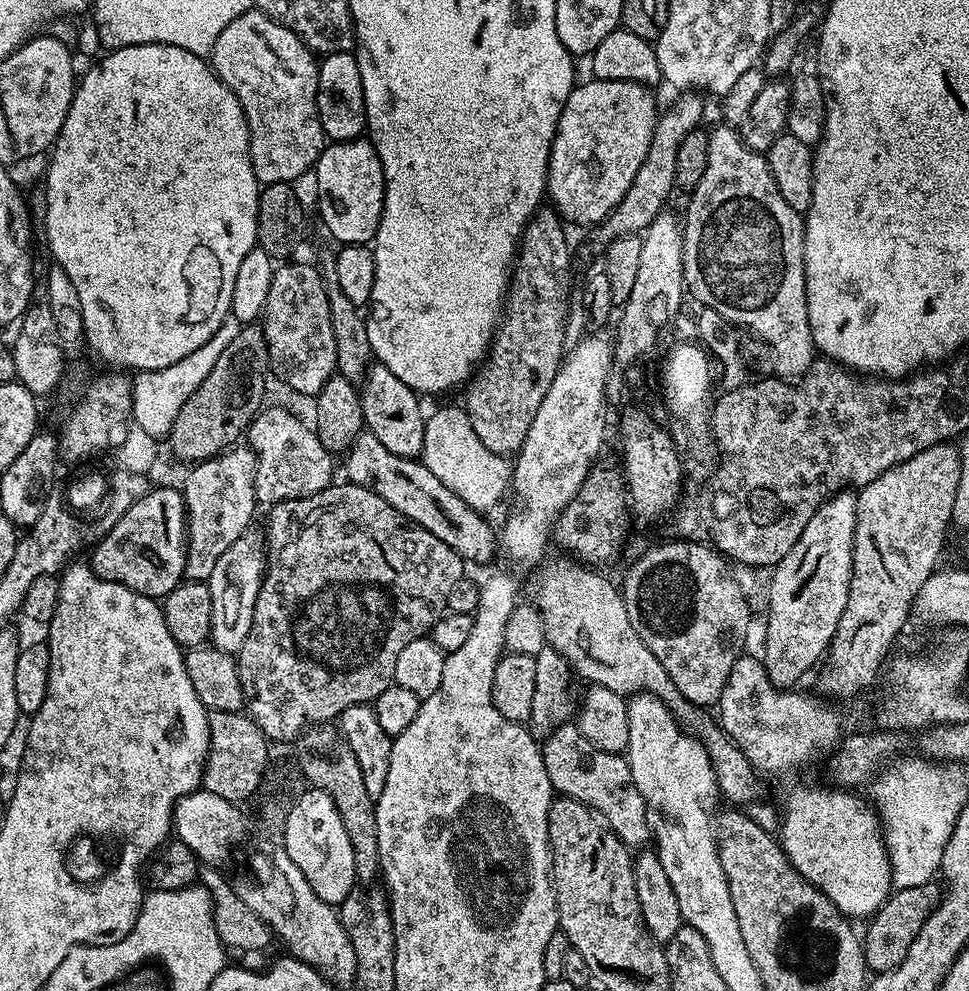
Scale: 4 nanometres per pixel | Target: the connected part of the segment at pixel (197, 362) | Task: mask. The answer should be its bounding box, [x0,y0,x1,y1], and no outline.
[132,316,241,440]

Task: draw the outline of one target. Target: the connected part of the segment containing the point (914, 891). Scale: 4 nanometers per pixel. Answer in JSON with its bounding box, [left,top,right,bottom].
[862,882,942,973]

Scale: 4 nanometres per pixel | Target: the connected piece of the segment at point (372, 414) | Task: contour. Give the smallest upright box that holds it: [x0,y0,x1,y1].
[358,362,426,457]

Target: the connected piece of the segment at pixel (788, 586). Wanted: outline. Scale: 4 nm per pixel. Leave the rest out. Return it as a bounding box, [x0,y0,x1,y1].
[762,490,857,689]

